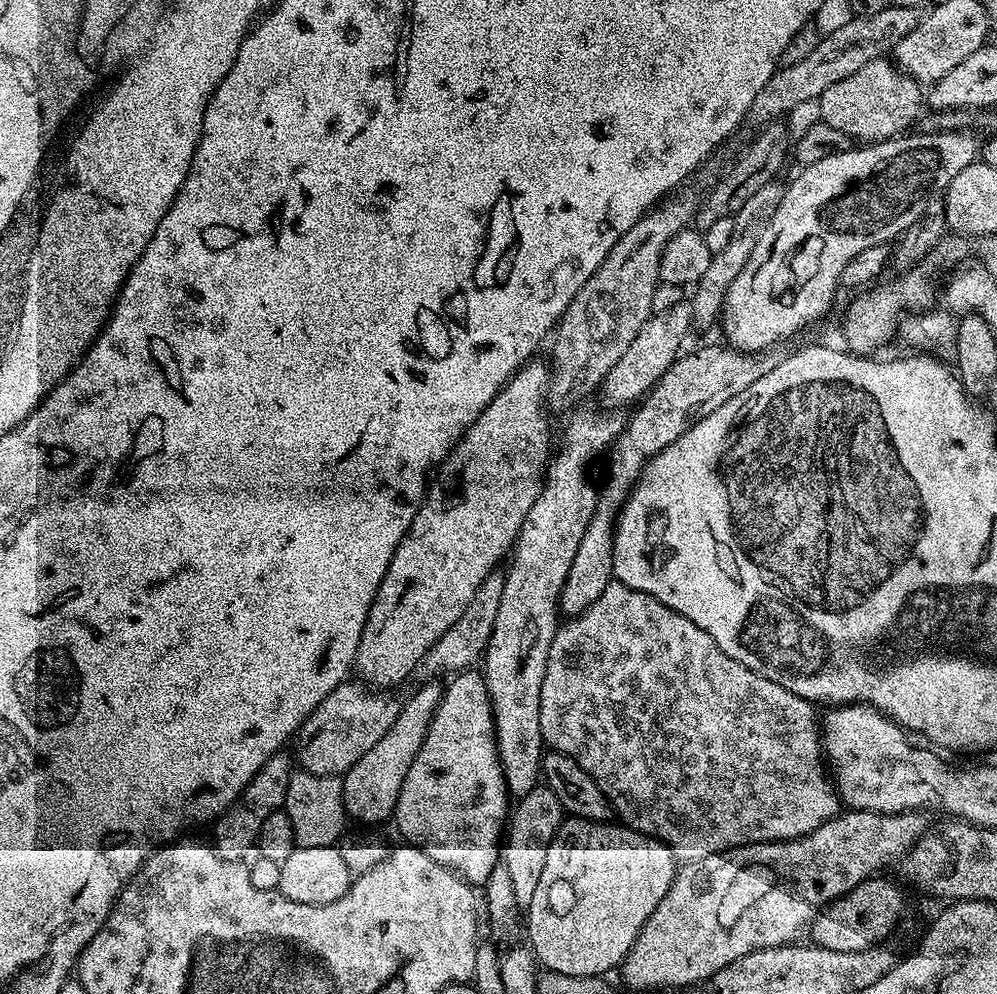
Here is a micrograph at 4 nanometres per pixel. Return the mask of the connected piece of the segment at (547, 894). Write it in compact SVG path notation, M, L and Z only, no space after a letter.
M575 818L565 819L561 824L556 836L550 842L550 850L546 850L546 867L542 870L542 878L534 890L534 898L526 905L528 912L528 936L532 940L556 940L556 964L554 970L563 976L578 976L581 978L600 978L603 972L611 968L619 969L624 963L626 954L634 946L642 926L654 914L658 902L666 898L666 890L676 880L678 871L678 860L669 845L663 844L660 840L653 840L634 828L629 828L620 822L594 822L593 820L577 820Z

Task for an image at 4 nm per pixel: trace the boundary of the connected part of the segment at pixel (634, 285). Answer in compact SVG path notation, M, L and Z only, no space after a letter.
M688 194L673 198L645 212L637 224L618 238L602 266L590 274L586 286L574 294L570 306L560 316L551 341L553 360L550 360L546 401L553 413L564 414L579 405L579 392L599 389L610 370L629 349L643 323L653 314L654 290L662 283L662 250L666 250L666 242L670 242L674 234L693 223L698 207L695 198L693 200Z

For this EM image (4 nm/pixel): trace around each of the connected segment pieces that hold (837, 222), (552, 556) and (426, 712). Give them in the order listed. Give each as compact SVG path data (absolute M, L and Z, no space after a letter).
M971 131L920 132L919 134L915 134L916 136L912 135L901 134L891 140L868 142L863 146L854 146L845 152L830 154L830 158L822 158L822 162L803 165L799 169L800 173L789 184L786 184L782 202L778 202L778 210L774 210L772 217L759 229L749 260L743 266L742 272L738 274L725 296L722 322L724 318L724 336L728 339L725 341L731 347L737 348L739 352L772 350L780 346L776 344L790 339L791 336L798 335L803 328L808 328L815 320L822 319L827 314L828 307L832 304L832 299L836 296L836 288L839 289L841 287L840 275L842 274L842 270L846 270L846 262L850 262L850 258L855 258L858 254L862 254L862 250L866 250L870 246L888 244L895 241L900 233L906 231L914 221L923 217L924 211L928 209L929 202L934 198L935 192L932 191L935 190L936 184L940 190L946 189L949 182L960 170L978 160L978 140L976 144Z
M556 476L552 484L545 481L538 502L530 506L530 514L524 520L514 545L512 565L508 577L502 583L502 600L498 607L497 622L490 634L488 647L483 652L482 675L488 687L488 697L492 703L492 717L496 723L496 753L500 755L500 765L504 771L504 782L509 797L519 798L530 794L542 780L542 757L546 745L540 729L540 699L542 698L542 678L546 674L546 662L550 654L550 642L554 642L556 629L562 623L560 595L566 582L566 574L574 563L574 553L582 543L582 534L590 526L596 509L597 485L588 476L576 480L576 476Z
M424 684L412 697L400 705L398 718L394 718L394 726L382 734L381 740L350 770L344 773L342 779L342 798L344 811L360 824L380 824L383 820L393 819L398 794L402 794L402 782L406 782L406 773L414 766L414 758L418 758L418 750L422 750L422 742L426 742L426 734L432 725L434 714L438 710L440 700L444 696L444 688L436 684Z

